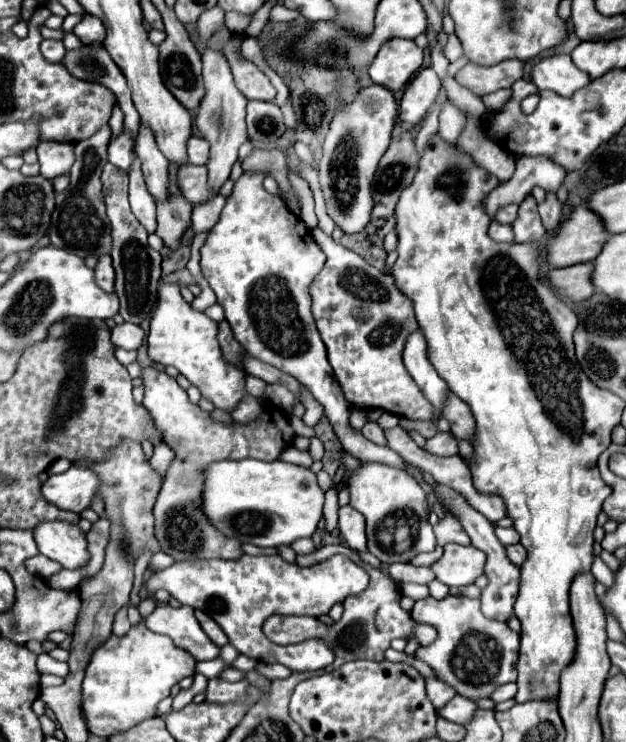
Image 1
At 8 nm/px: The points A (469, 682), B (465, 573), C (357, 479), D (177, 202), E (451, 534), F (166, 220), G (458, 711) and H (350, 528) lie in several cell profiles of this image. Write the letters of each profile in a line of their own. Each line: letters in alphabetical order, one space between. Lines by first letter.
A
B
C
D F
E
G
H

